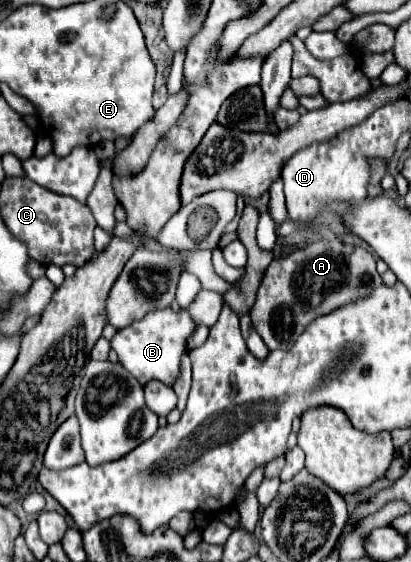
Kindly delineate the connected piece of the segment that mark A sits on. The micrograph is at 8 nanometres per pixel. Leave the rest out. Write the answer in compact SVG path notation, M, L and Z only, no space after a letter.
M316 240L286 260L272 260L250 310L252 326L270 350L290 350L310 322L368 296L380 284L376 260L368 250L338 240Z

